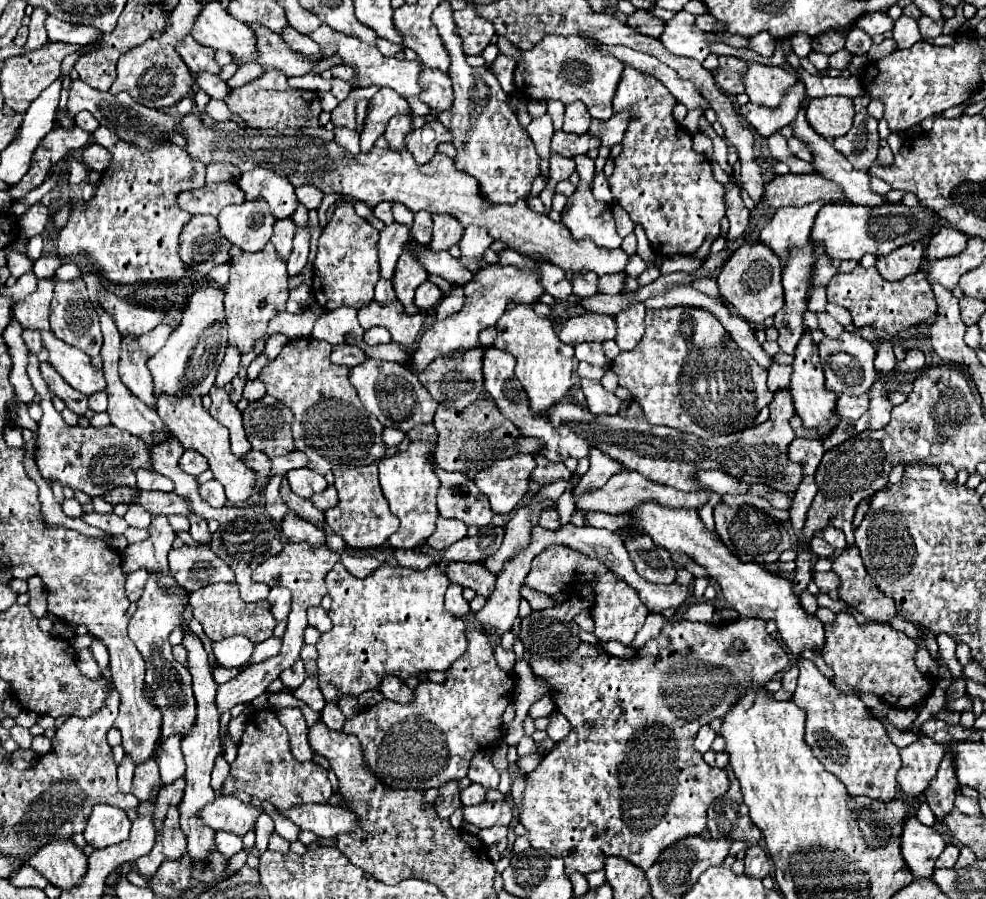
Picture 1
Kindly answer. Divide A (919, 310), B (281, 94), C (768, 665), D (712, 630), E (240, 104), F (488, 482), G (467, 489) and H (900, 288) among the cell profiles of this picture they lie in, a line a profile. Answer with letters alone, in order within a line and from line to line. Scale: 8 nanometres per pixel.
A H
B E
C D
F
G

